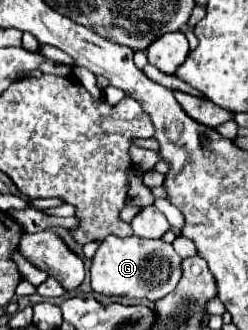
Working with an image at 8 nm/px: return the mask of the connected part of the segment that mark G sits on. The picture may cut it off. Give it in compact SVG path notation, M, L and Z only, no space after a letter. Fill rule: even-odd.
M107 236L99 250L93 256L93 264L91 264L91 288L93 292L105 294L105 296L127 296L127 298L145 298L149 302L155 302L163 296L167 296L179 282L181 278L181 258L175 254L171 244L165 244L163 240L145 240L139 236L127 236L127 238L119 238L119 236ZM167 262L169 264L169 274L163 276L161 274L161 266Z

